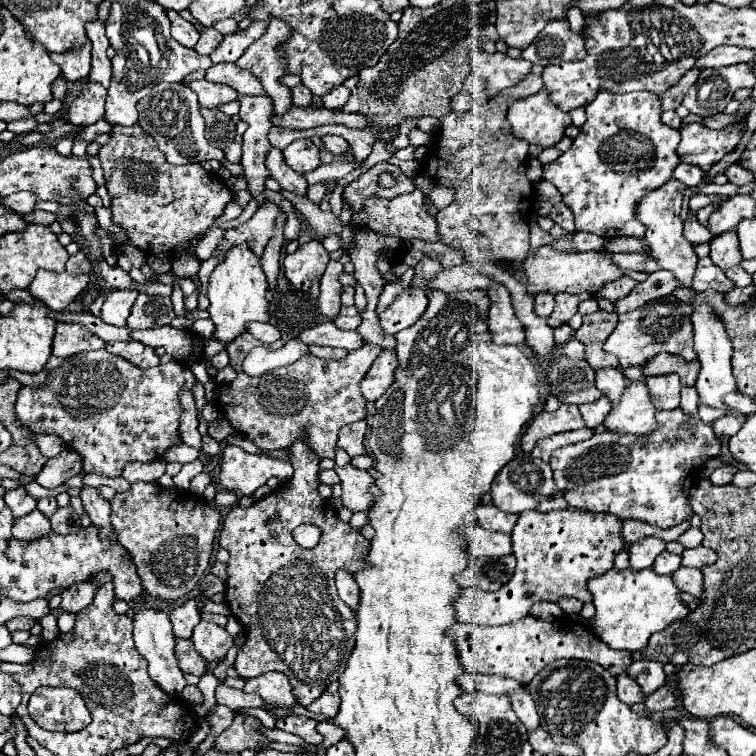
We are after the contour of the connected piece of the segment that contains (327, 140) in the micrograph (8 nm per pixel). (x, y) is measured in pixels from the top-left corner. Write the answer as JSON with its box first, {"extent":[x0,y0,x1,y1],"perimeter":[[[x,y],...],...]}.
{"extent":[321,135,349,155],"perimeter":[[[325,135],[321,141],[323,141],[325,149],[329,149],[335,155],[343,155],[349,149],[349,143],[339,135]]]}

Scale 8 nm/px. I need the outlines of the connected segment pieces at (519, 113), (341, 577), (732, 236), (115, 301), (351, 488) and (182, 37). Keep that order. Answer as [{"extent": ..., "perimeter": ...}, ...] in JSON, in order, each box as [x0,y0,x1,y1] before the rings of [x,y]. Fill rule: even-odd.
[{"extent":[507,89,571,147],"perimeter":[[[545,89],[531,97],[517,99],[509,107],[507,119],[517,137],[543,147],[553,147],[571,125],[571,115],[549,101]]]},{"extent":[335,571,359,609],"perimeter":[[[339,571],[337,577],[335,577],[335,583],[337,583],[339,597],[341,597],[351,609],[357,609],[357,605],[359,605],[359,589],[357,589],[357,583],[355,583],[353,575],[347,573],[347,571]]]},{"extent":[709,231,743,271],"perimeter":[[[727,231],[727,233],[721,233],[719,237],[715,237],[711,241],[711,255],[709,257],[723,271],[733,267],[733,265],[739,265],[739,261],[743,257],[741,257],[741,251],[739,251],[737,233],[735,231]]]},{"extent":[101,287,137,327],"perimeter":[[[131,287],[131,289],[121,289],[121,291],[111,291],[101,307],[101,319],[107,323],[107,325],[113,325],[113,327],[125,327],[127,325],[127,317],[129,317],[129,311],[131,311],[131,305],[135,303],[135,297],[137,297],[137,289]]]},{"extent":[335,465,377,511],"perimeter":[[[351,465],[335,467],[335,471],[343,487],[343,505],[351,511],[367,511],[371,507],[373,495],[377,493],[377,487],[373,485],[375,479],[367,471],[359,471]]]},{"extent":[167,11,199,47],"perimeter":[[[167,11],[167,17],[171,21],[171,35],[175,41],[179,41],[185,47],[195,47],[195,43],[199,41],[199,31],[195,29],[195,25],[187,19],[183,19],[177,11]]]}]

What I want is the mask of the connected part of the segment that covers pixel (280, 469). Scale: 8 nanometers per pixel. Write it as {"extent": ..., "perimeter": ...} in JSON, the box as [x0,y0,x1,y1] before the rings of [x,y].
{"extent":[219,445,293,495],"perimeter":[[[227,445],[223,451],[219,487],[239,495],[253,495],[269,477],[279,477],[287,483],[291,473],[293,467],[287,461],[277,461],[267,455],[251,455],[241,447]]]}

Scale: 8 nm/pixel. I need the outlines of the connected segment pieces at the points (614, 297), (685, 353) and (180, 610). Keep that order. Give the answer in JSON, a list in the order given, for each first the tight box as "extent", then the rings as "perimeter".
[{"extent":[597,277,637,301],"perimeter":[[[621,277],[617,281],[611,281],[607,285],[603,285],[601,291],[597,291],[599,297],[607,297],[609,301],[619,301],[623,297],[627,297],[627,293],[631,293],[631,289],[637,285],[637,281],[633,281],[631,277]]]},{"extent":[605,297,697,367],"perimeter":[[[663,297],[641,305],[633,313],[619,315],[615,331],[607,337],[605,351],[619,357],[619,367],[641,367],[647,359],[655,357],[661,351],[683,357],[685,361],[695,361],[697,353],[693,349],[693,325],[691,325],[691,307],[681,303],[677,297]]]},{"extent":[171,601,201,639],"perimeter":[[[187,601],[183,605],[179,605],[177,609],[173,609],[171,613],[171,623],[173,623],[173,633],[177,637],[189,639],[193,633],[193,627],[201,621],[199,617],[199,609],[195,601]]]}]

